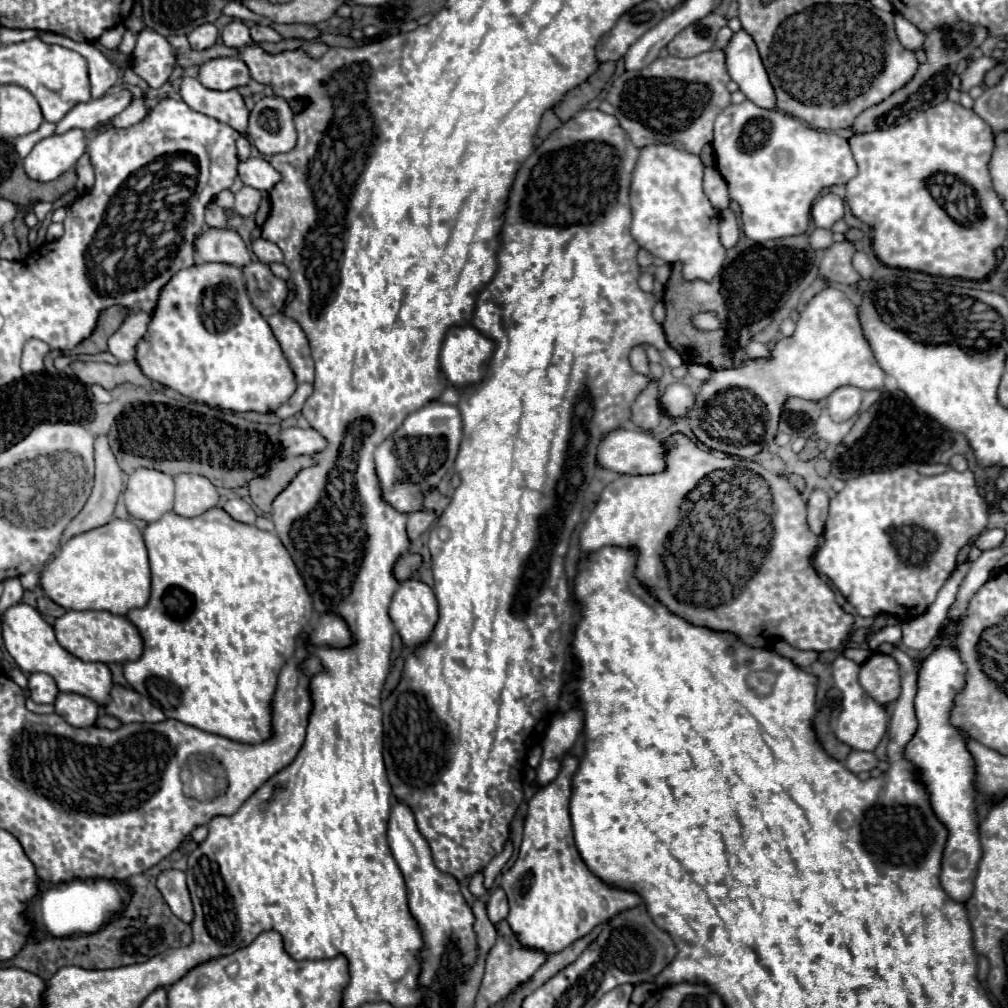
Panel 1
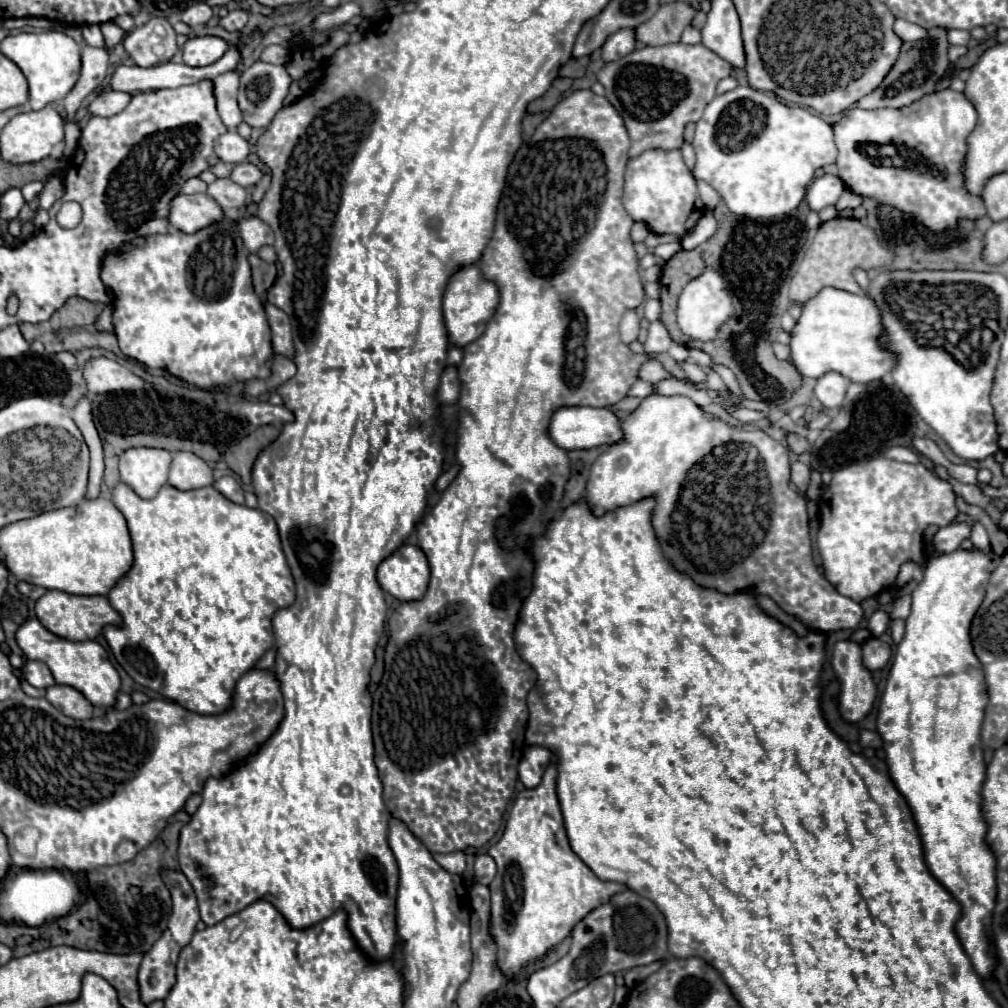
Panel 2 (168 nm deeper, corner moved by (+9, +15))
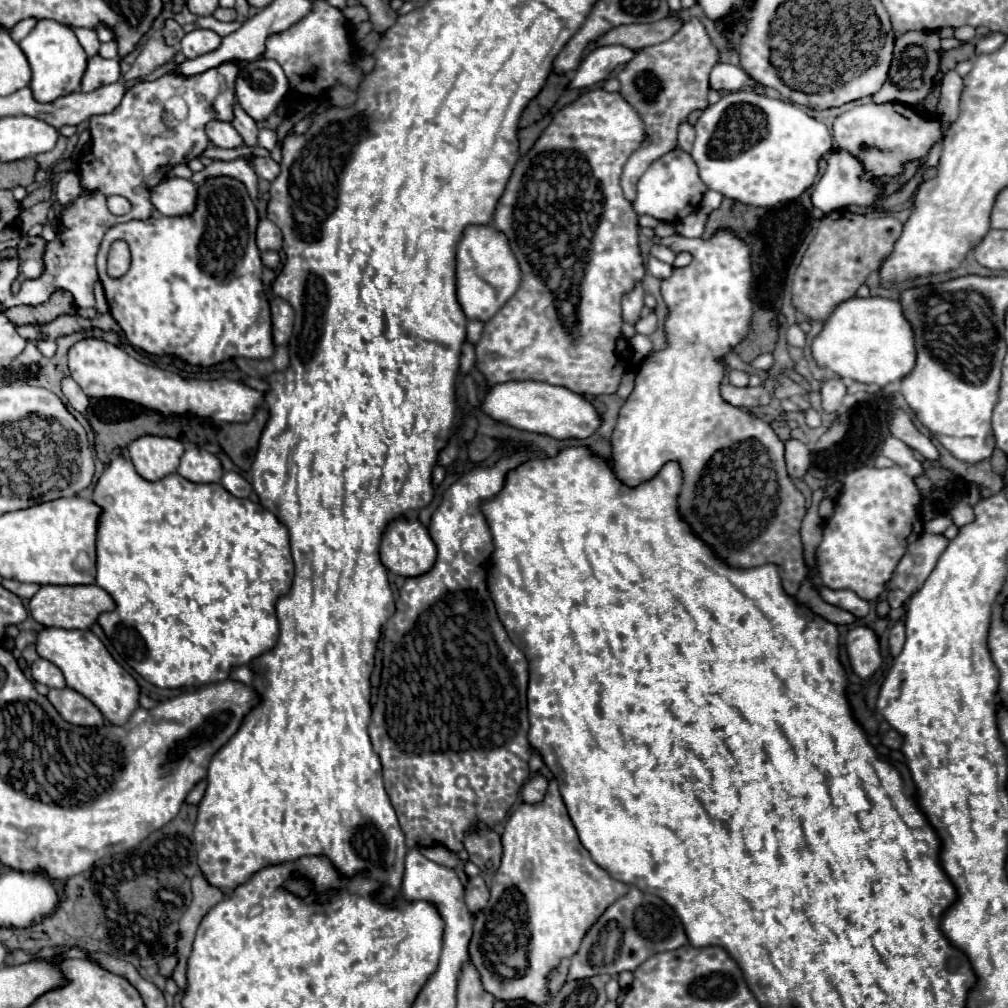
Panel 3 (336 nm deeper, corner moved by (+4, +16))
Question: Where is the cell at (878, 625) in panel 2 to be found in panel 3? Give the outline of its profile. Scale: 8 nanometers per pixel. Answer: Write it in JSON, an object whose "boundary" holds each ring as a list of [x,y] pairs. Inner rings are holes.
{"boundary":[[[923,532],[917,542],[907,548],[889,580],[887,602],[891,608],[901,608],[923,586],[947,546],[949,540],[943,534]]]}

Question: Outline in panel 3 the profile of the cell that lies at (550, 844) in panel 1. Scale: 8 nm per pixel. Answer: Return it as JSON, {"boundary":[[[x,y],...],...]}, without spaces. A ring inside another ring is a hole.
{"boundary":[[[551,780],[551,782],[549,782],[547,794],[545,794],[545,798],[543,798],[541,802],[537,802],[537,804],[527,804],[527,802],[523,802],[523,804],[511,814],[511,818],[509,818],[507,824],[505,824],[505,832],[503,832],[503,836],[501,836],[501,844],[503,844],[503,858],[501,858],[501,866],[499,866],[499,870],[495,872],[493,882],[491,882],[491,898],[489,898],[489,904],[487,904],[487,908],[483,910],[485,922],[483,922],[483,928],[477,928],[477,934],[473,934],[473,938],[471,938],[471,948],[469,948],[469,952],[471,952],[471,962],[479,968],[483,986],[485,986],[487,992],[491,992],[495,998],[499,998],[499,1000],[525,998],[525,1000],[531,1000],[533,1004],[545,1004],[545,1002],[547,1002],[547,978],[545,978],[545,974],[549,974],[549,972],[559,964],[559,960],[561,960],[563,956],[573,956],[573,954],[579,950],[581,938],[585,936],[587,928],[591,928],[591,924],[605,912],[607,906],[611,906],[619,896],[627,894],[629,886],[623,884],[623,882],[613,880],[603,868],[599,868],[599,866],[591,860],[589,852],[581,846],[581,842],[579,842],[579,838],[577,838],[577,832],[575,832],[575,826],[573,826],[573,822],[571,822],[571,818],[569,818],[569,814],[567,814],[567,808],[565,808],[565,804],[563,804],[563,800],[561,800],[561,794],[559,794],[559,788],[557,788],[557,780]],[[523,964],[525,964],[525,972],[523,972],[519,978],[507,978],[507,968],[509,968],[509,970],[519,970]]]}

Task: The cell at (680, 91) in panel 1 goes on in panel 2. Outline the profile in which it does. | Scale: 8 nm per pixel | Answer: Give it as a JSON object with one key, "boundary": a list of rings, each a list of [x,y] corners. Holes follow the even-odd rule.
{"boundary":[[[686,43],[642,47],[630,55],[606,63],[598,81],[606,87],[606,99],[622,115],[632,147],[628,157],[638,157],[646,149],[680,149],[684,127],[702,117],[704,107],[716,97],[716,85],[728,77],[732,65],[714,51]]]}

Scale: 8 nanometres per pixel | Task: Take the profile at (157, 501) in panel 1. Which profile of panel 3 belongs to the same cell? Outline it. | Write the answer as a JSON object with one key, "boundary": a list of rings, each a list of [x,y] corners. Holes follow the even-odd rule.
{"boundary":[[[143,436],[129,444],[129,460],[141,478],[157,482],[177,470],[183,450],[185,446],[179,440]]]}

